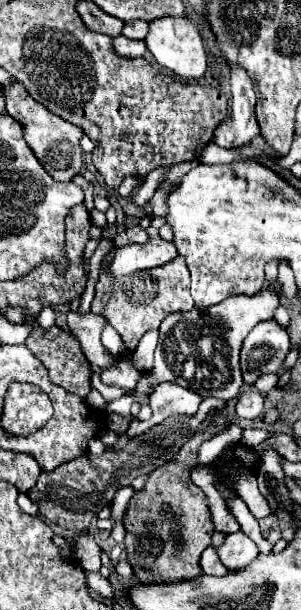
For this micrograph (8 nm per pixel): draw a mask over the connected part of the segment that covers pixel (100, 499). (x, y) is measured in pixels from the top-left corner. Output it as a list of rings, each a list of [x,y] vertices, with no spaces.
[[[205,398],[205,402],[199,406],[195,416],[171,416],[163,420],[163,424],[157,424],[155,428],[147,430],[143,436],[135,436],[129,440],[129,444],[121,450],[113,450],[111,446],[105,448],[101,456],[95,456],[87,452],[87,456],[79,456],[67,464],[61,464],[53,472],[41,472],[35,486],[27,492],[27,496],[39,506],[39,516],[55,522],[57,526],[73,532],[83,532],[93,516],[107,504],[111,504],[117,488],[131,486],[131,482],[143,474],[153,472],[167,460],[173,460],[173,456],[179,452],[179,448],[197,432],[201,422],[207,418],[211,410],[225,408],[223,400]]]

